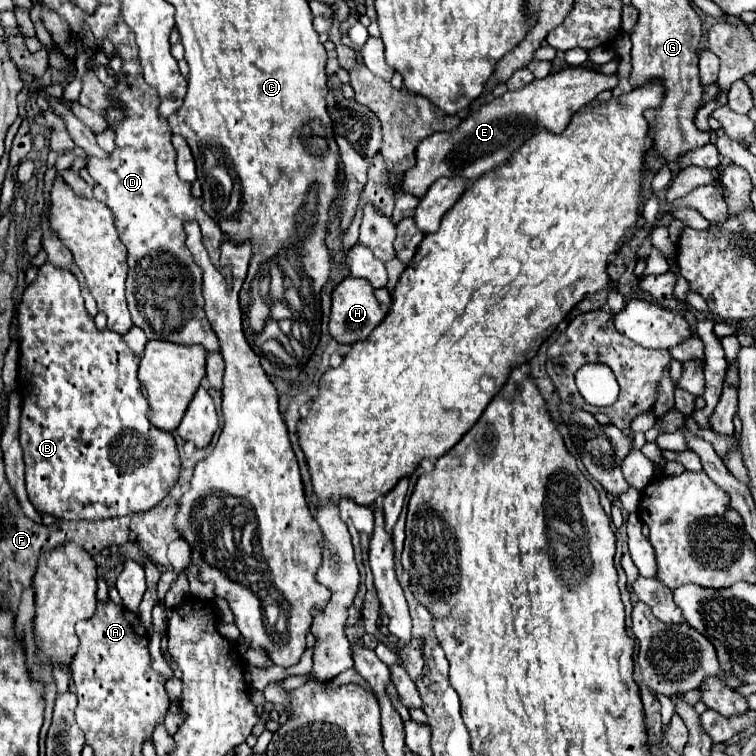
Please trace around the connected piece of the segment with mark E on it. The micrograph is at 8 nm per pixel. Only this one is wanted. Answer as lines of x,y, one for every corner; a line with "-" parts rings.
569,66
557,74
549,74
547,78
533,80
519,90
509,90
503,96
485,102
479,110
469,112
467,118
463,118
461,124
451,132
437,132
427,136
417,146
415,166
409,168
403,176
401,192
423,198
429,186
439,178
465,178
473,182
491,168
497,168
509,160
511,152
515,152
539,128
555,134
563,132
579,108
595,100
599,92
613,90
615,86
615,74
605,76
587,66

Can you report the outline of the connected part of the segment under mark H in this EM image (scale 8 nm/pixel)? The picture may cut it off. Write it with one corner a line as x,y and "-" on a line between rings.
347,276
335,290
333,290
333,306
331,306
331,320
329,332
339,344
353,344
359,340
367,340
373,328
385,318
385,312
379,306
379,300
373,294
371,284
363,278

